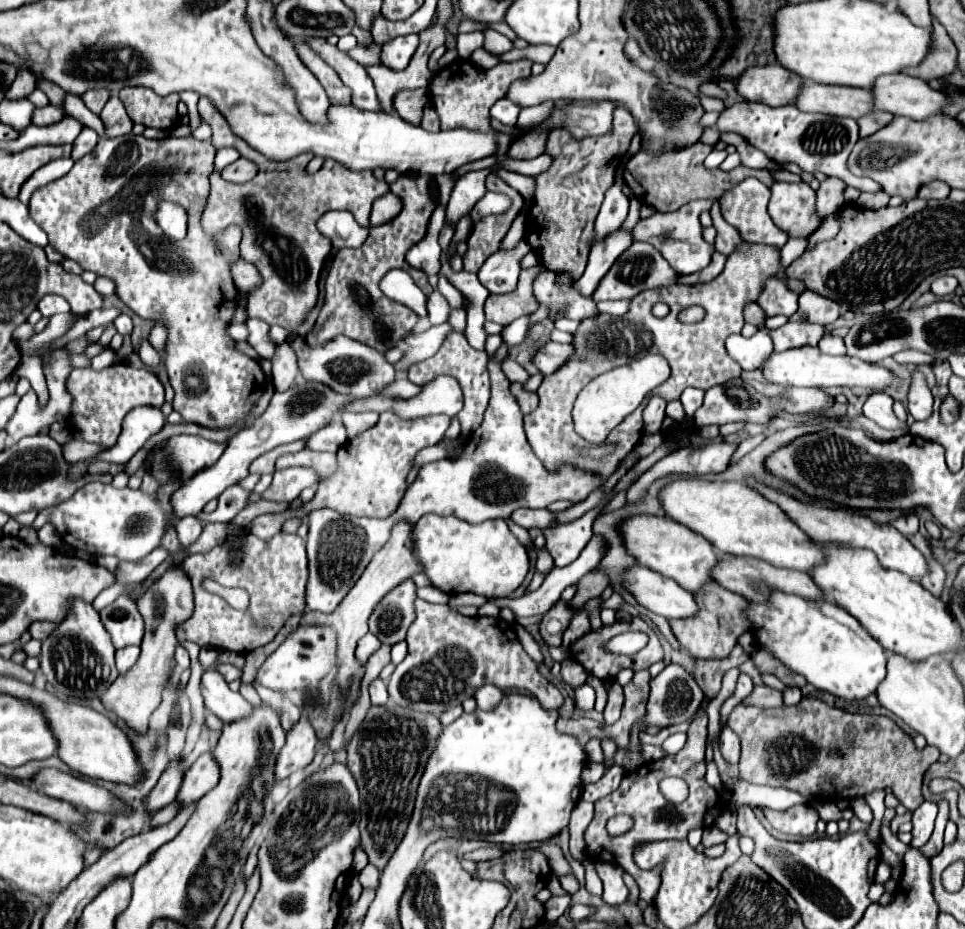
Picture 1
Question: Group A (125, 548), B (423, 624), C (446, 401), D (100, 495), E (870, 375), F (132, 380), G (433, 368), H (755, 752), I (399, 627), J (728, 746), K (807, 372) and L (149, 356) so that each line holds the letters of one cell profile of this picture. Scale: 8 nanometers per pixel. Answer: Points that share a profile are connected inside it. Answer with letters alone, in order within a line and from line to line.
A D
B
C
E K
F
G
H
I
J
L

